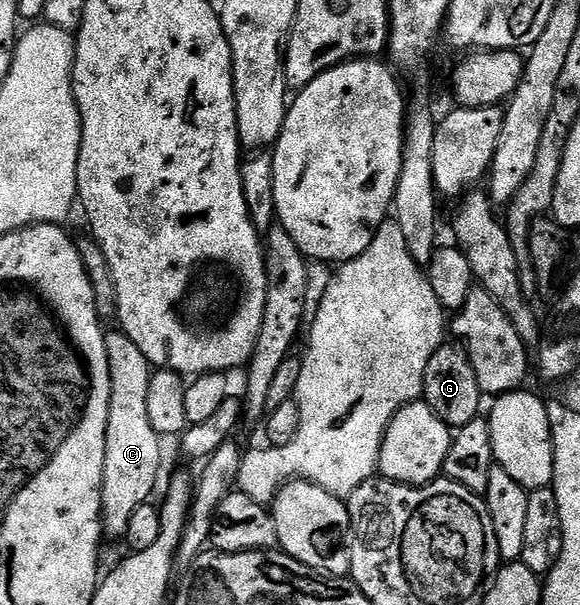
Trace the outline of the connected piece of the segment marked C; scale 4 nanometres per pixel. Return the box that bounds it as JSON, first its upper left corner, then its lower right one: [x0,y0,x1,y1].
[101,329,162,540]

